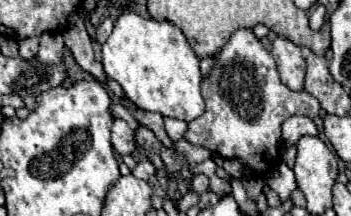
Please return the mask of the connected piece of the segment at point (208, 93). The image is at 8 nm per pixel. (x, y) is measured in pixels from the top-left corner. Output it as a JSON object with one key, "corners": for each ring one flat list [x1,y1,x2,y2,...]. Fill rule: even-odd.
{"corners":[[249,28,237,30,231,36,231,40,225,44,225,48,215,56,215,66,213,66,209,78,203,80,201,90,203,90,207,110,203,116,189,122,189,130,187,130,185,138,191,144,205,146,223,158,241,160,245,164,245,168,253,170,253,174,259,174,259,176,265,176,271,168,275,168,279,164,279,148,281,148,279,142,281,142,283,120,289,116,295,116,295,114,315,118,321,110,319,102,305,90,293,92,281,84,273,56,263,48,261,40,257,40]]}

